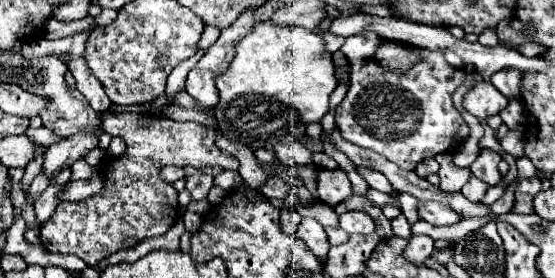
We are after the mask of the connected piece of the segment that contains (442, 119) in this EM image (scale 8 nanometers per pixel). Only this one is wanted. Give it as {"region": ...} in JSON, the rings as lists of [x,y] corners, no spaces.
{"region":[[[361,33],[347,37],[341,45],[339,51],[351,63],[351,87],[337,107],[335,123],[347,141],[377,151],[401,169],[413,171],[421,161],[437,153],[453,153],[469,137],[469,125],[451,99],[453,91],[465,81],[465,71],[449,65],[443,53],[419,49],[409,73],[389,73],[375,59],[381,41],[385,39],[375,33]]]}

